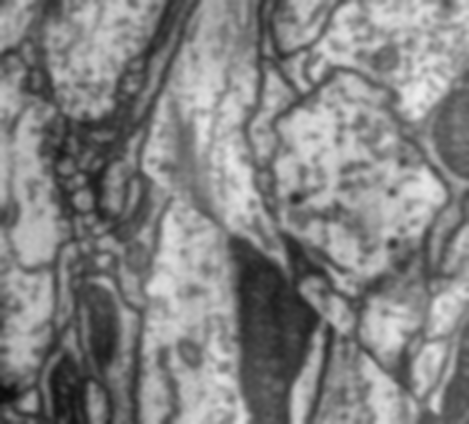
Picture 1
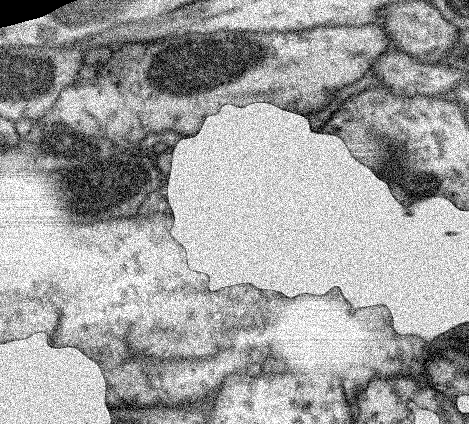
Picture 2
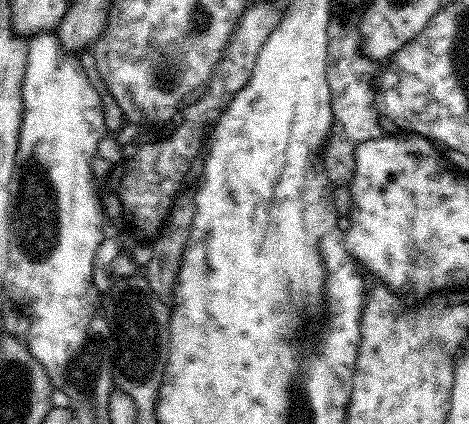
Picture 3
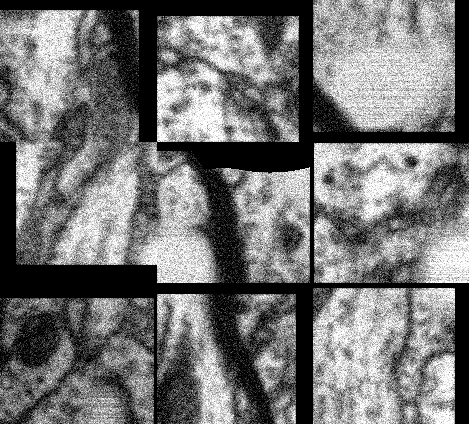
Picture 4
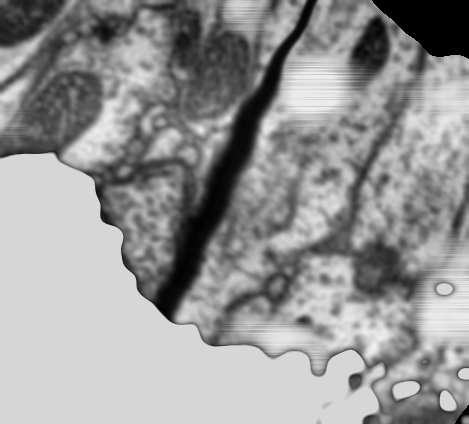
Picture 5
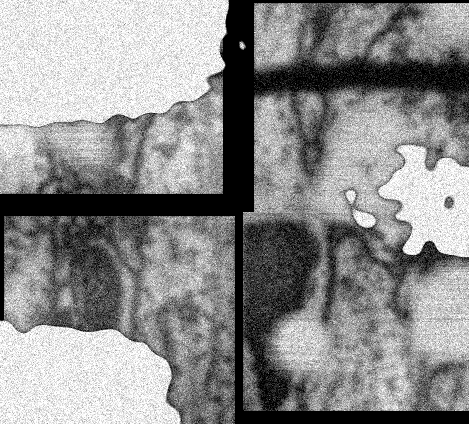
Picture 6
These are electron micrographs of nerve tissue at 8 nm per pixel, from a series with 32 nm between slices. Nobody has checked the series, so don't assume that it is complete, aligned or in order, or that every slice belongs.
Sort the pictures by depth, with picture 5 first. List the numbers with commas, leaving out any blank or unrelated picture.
5, 2, 3, 4, 6, 1

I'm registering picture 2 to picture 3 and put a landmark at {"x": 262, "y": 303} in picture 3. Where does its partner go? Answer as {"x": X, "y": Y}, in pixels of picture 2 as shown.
{"x": 157, "y": 304}

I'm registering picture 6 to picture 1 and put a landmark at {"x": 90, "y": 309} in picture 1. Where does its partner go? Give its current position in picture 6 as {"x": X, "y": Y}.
{"x": 86, "y": 271}

